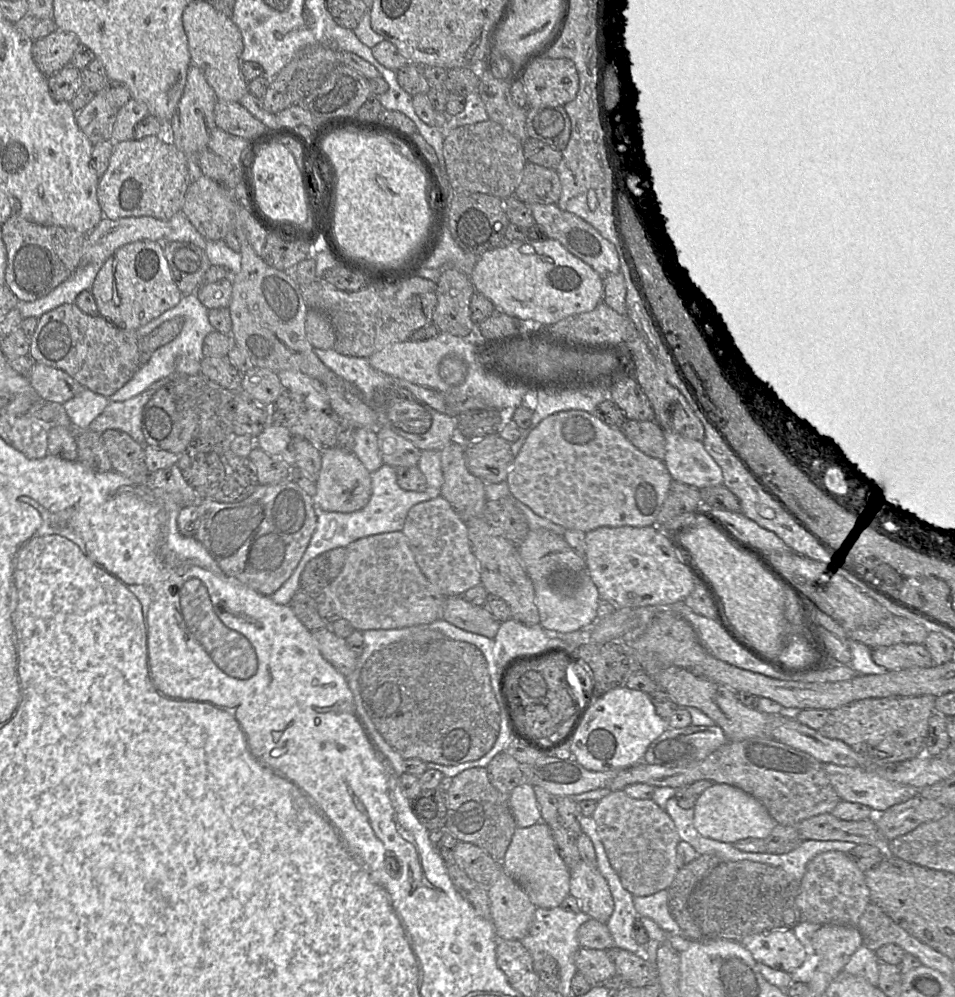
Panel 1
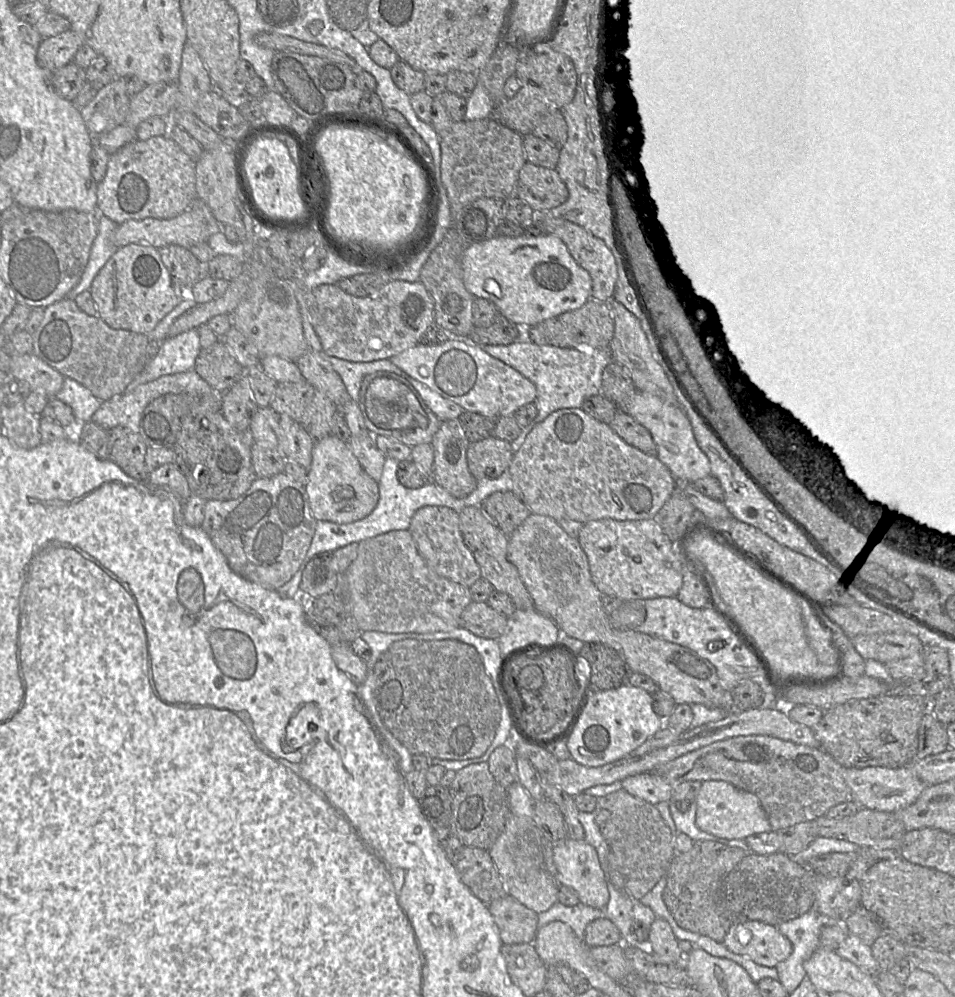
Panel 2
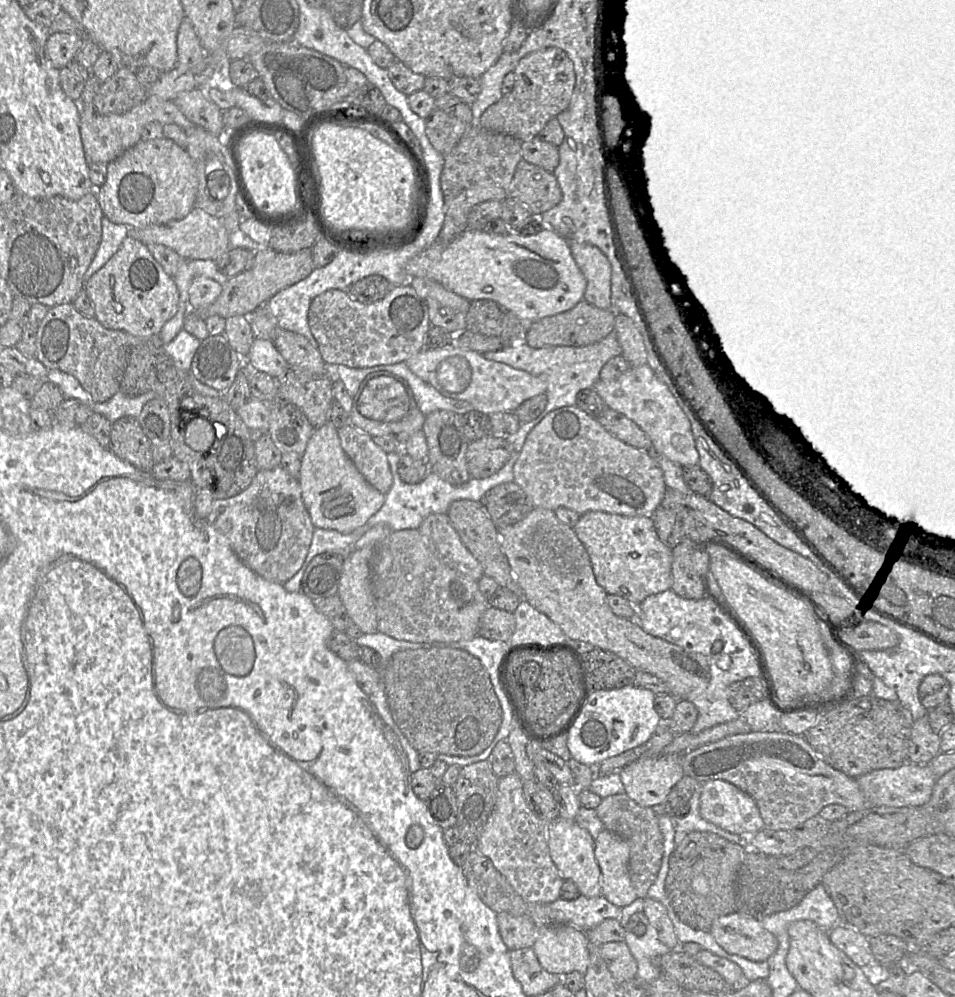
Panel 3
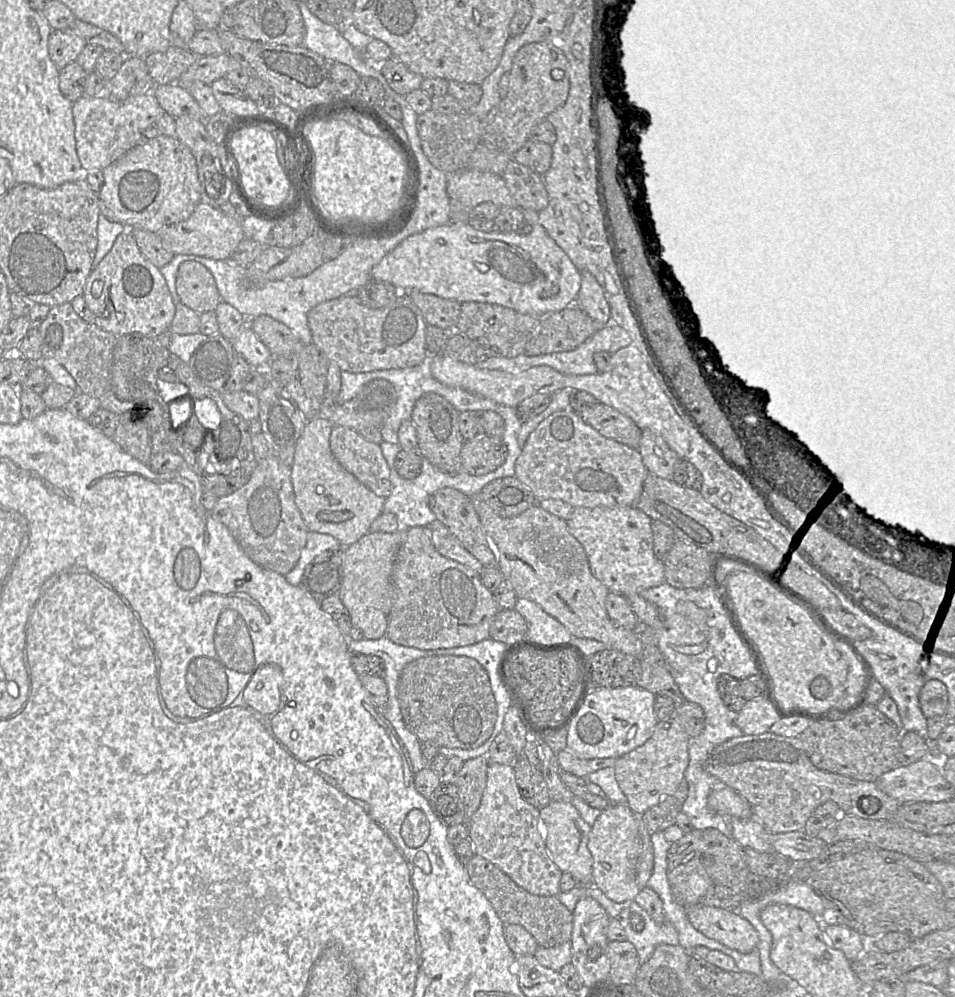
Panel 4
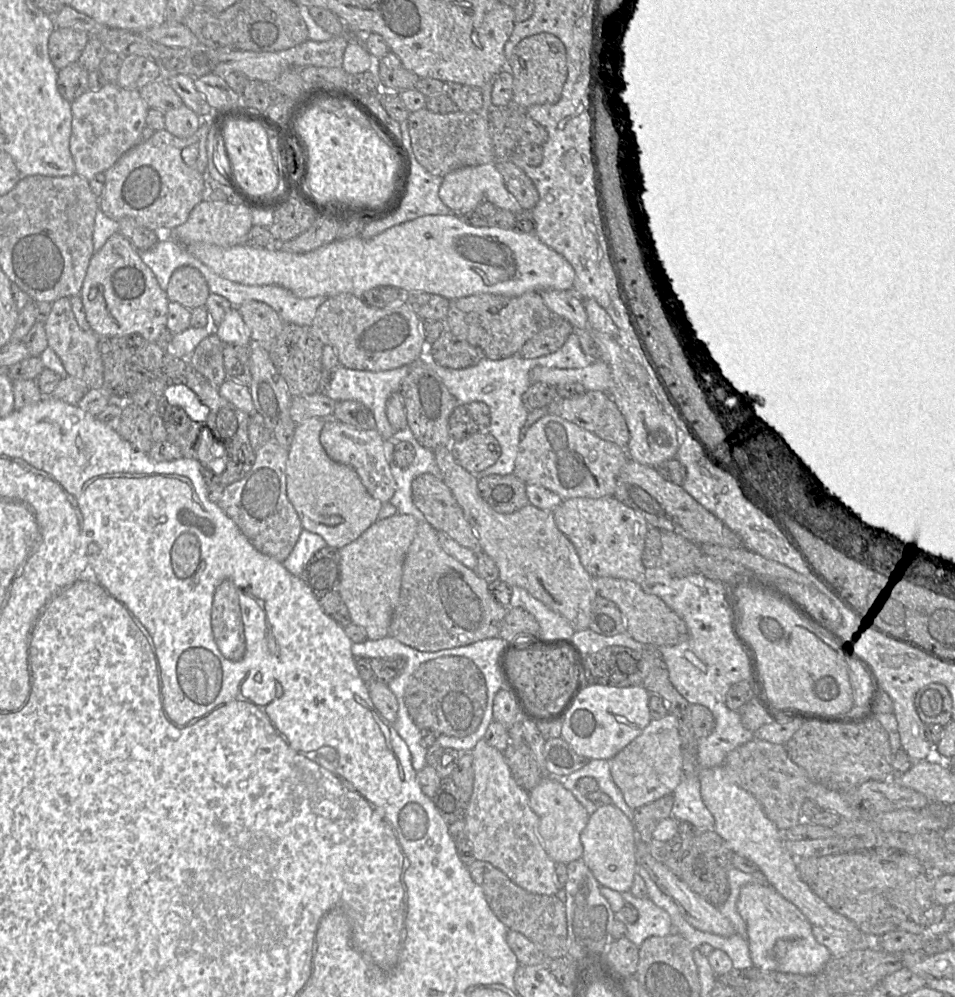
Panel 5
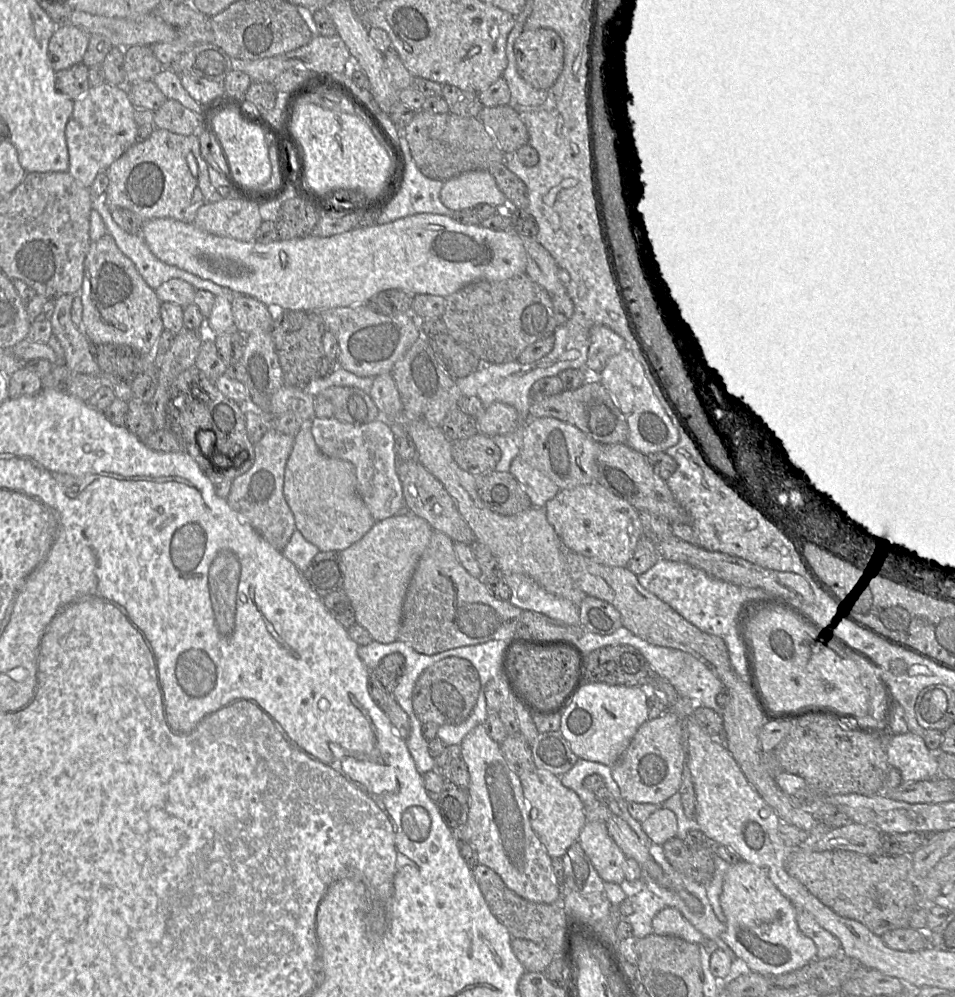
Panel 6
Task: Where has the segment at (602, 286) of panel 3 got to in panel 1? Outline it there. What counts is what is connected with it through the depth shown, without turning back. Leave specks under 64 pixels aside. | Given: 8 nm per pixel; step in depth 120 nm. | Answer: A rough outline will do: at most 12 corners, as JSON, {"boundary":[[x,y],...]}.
{"boundary":[[556,204],[527,206],[557,240],[602,278],[620,272],[615,247]]}

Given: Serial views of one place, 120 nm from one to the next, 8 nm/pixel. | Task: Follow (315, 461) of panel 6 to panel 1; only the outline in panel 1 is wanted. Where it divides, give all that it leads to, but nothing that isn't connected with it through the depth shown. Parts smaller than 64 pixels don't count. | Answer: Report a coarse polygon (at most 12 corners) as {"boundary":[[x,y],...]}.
{"boundary":[[321,452],[313,503],[354,512],[369,502],[372,477],[353,452]]}

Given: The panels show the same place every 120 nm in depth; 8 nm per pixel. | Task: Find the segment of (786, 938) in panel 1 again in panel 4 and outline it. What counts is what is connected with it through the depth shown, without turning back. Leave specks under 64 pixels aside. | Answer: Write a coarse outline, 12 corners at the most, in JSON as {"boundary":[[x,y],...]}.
{"boundary":[[685,909],[696,930],[749,953],[758,932],[737,911]]}

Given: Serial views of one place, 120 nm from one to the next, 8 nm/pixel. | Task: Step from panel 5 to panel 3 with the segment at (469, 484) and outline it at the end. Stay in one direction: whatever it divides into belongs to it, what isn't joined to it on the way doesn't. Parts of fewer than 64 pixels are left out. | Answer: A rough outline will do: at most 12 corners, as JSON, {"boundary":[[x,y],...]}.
{"boundary":[[553,510],[499,530],[522,599],[568,638],[706,689],[704,655],[613,613],[585,546]]}

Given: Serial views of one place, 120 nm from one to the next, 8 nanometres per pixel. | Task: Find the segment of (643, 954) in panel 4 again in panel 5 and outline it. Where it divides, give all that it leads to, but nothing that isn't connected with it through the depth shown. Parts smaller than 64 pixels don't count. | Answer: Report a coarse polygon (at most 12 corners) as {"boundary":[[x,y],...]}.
{"boundary":[[621,893],[638,911],[627,938],[640,947],[652,936],[677,933],[671,918],[648,898]]}

